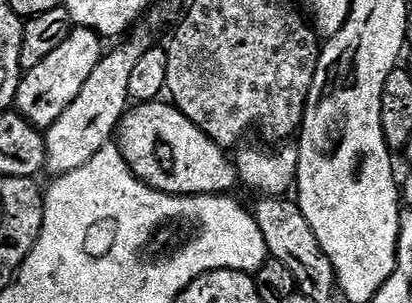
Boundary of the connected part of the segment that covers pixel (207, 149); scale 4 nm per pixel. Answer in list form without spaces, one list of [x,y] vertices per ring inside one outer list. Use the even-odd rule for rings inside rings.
[[[163,99],[128,108],[119,121],[117,144],[131,172],[162,193],[181,197],[230,194],[239,181],[234,160],[223,154],[224,146],[209,139],[174,104]]]

